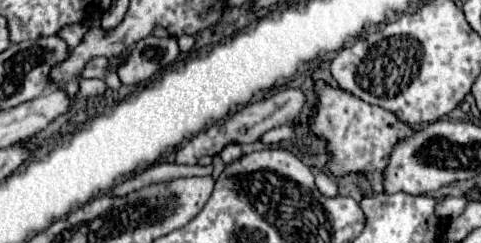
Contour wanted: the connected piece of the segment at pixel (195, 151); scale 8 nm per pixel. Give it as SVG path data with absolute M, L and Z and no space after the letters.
M283 89L283 91L277 91L275 95L271 95L269 99L261 99L257 103L249 103L241 111L237 111L233 117L229 117L227 121L211 125L207 131L197 133L185 145L181 145L179 151L177 151L177 163L195 165L199 157L203 157L203 155L211 155L213 157L213 155L221 153L221 149L225 145L229 145L229 143L255 143L255 141L259 141L259 137L265 131L291 123L305 109L305 101L307 99L305 99L305 95L299 89Z

